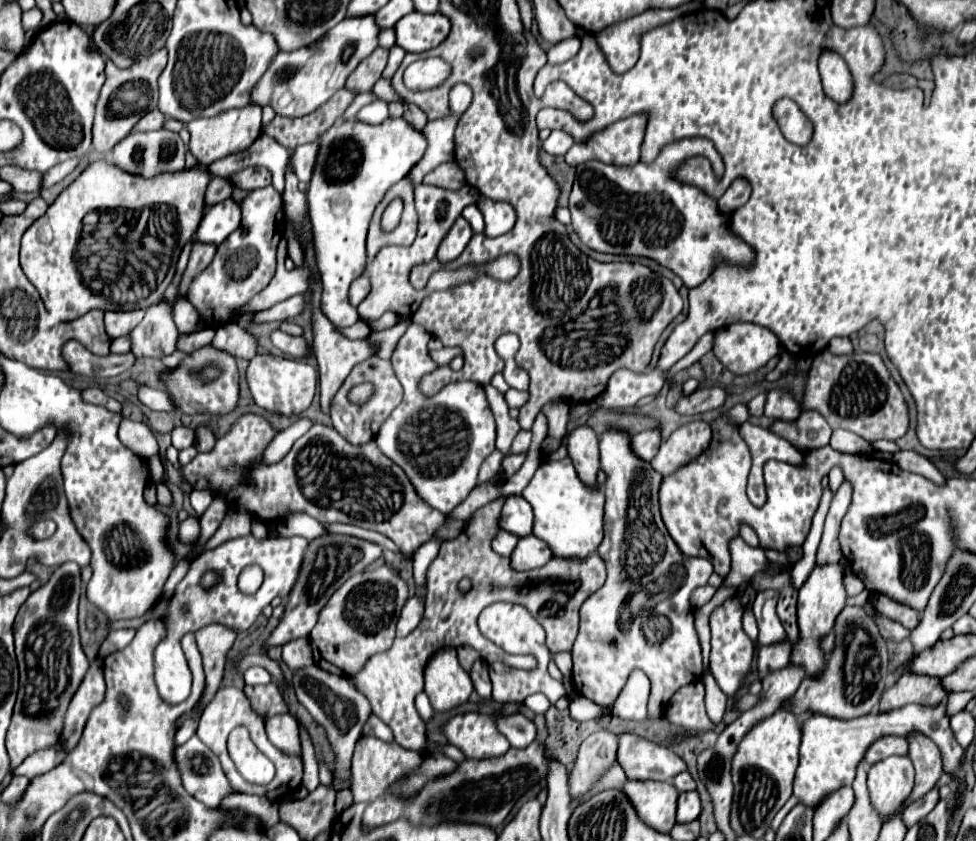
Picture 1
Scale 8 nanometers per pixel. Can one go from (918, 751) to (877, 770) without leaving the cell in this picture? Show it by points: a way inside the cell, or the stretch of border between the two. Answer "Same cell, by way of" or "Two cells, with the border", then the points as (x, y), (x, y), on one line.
Two cells, with the border (880, 816), (887, 816), (895, 812), (895, 809), (898, 809), (908, 799), (913, 790), (914, 765), (908, 756)

